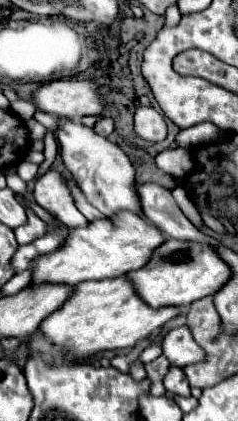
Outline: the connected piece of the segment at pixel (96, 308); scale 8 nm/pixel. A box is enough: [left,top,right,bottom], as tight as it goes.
[40,277,180,361]

